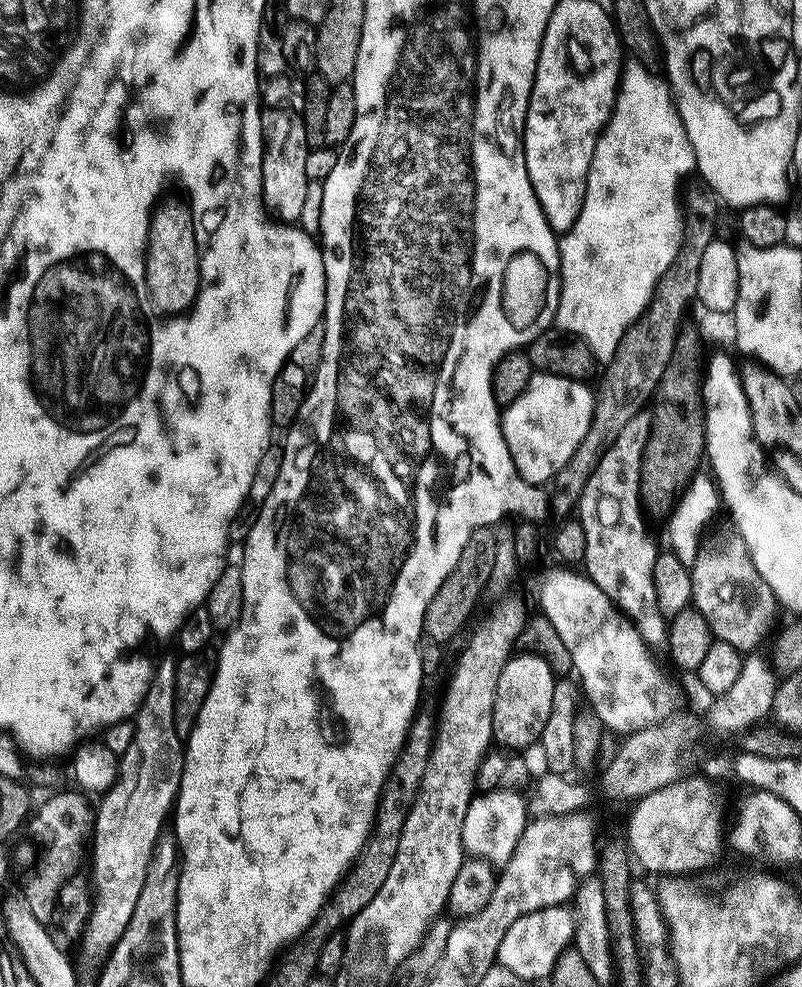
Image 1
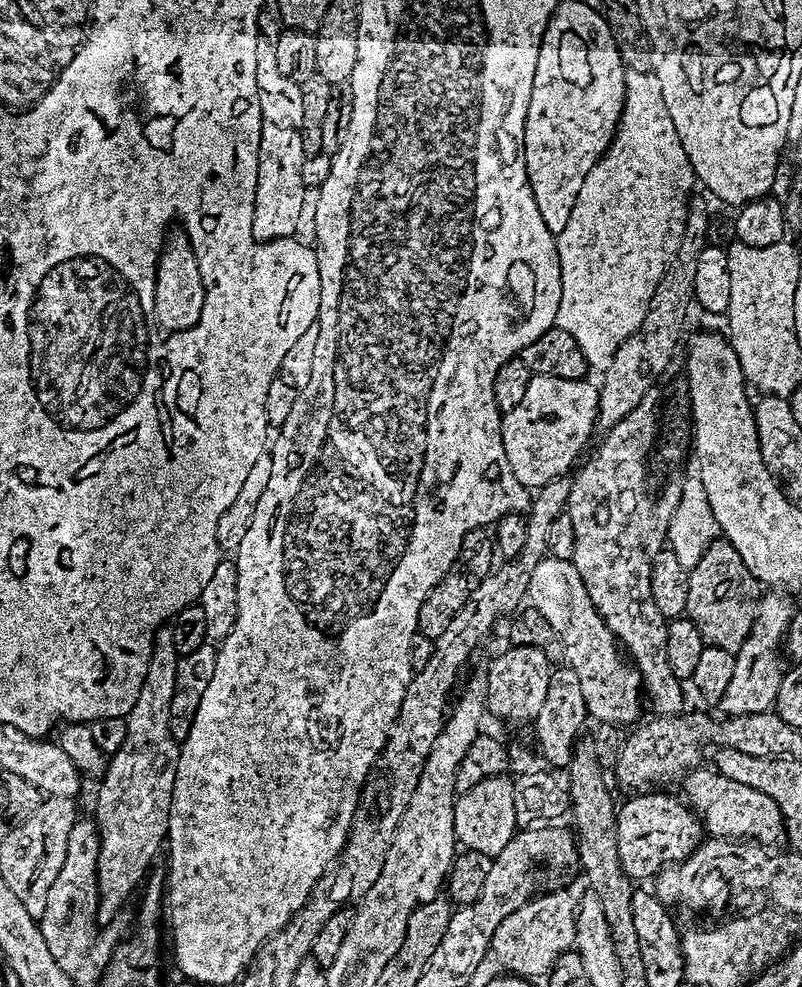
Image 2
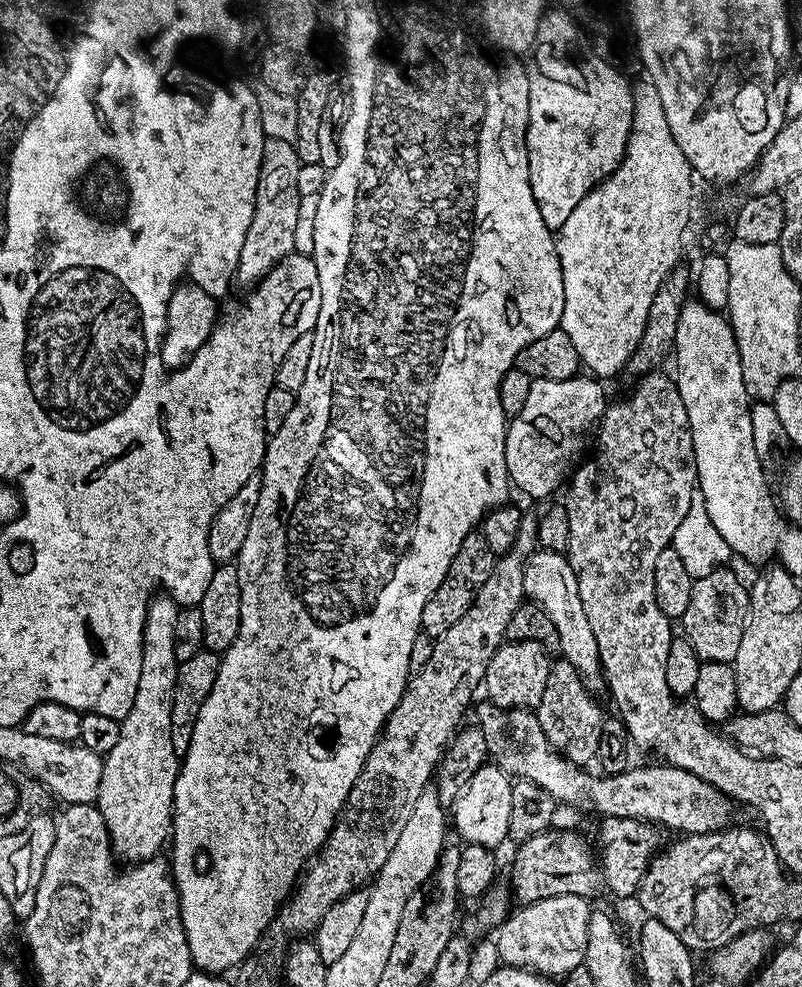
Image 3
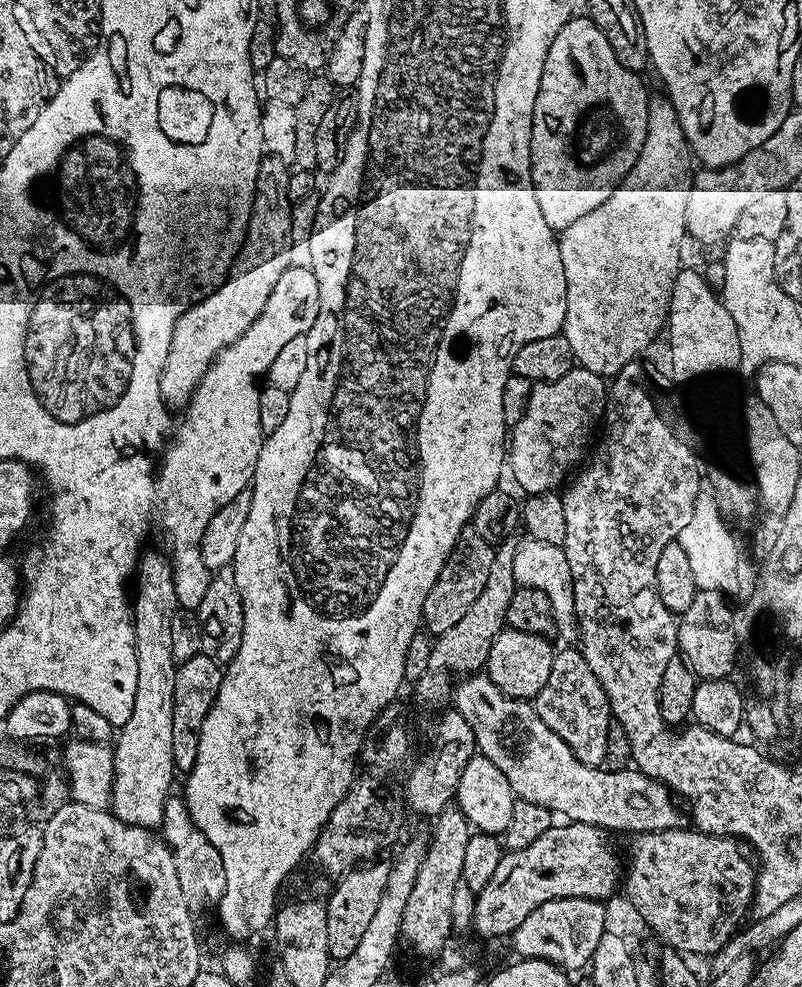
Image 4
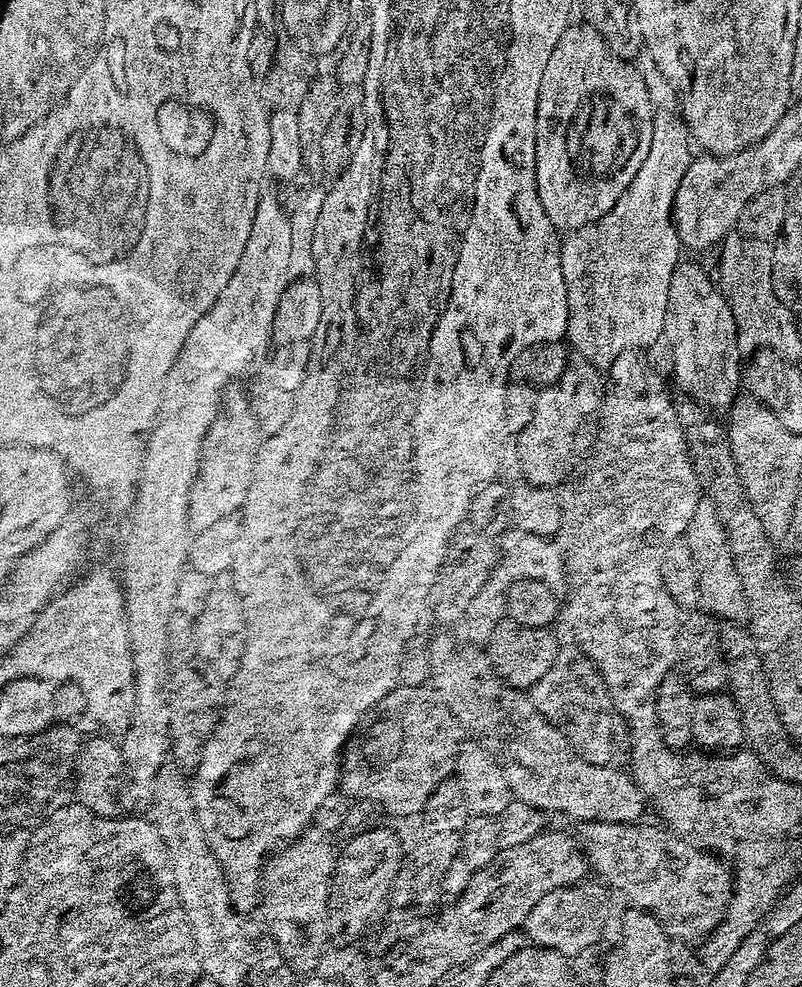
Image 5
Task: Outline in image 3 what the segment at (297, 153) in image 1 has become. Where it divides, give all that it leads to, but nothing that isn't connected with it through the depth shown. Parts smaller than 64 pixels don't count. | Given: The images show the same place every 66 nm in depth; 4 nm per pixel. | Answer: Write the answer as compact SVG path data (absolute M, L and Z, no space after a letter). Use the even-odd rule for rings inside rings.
M265 139L260 173L256 179L256 200L252 204L252 221L246 230L240 259L236 261L235 279L247 286L263 280L265 274L283 256L293 255L294 230L297 229L300 194L295 182L300 168L296 145L290 141Z

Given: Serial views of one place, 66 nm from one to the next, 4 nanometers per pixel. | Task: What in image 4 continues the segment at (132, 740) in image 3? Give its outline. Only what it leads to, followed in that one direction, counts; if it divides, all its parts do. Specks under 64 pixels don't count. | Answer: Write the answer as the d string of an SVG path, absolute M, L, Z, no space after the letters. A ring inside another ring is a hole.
M145 551L134 573L132 600L134 646L138 658L138 694L134 698L130 722L119 725L114 740L114 786L110 811L130 826L149 830L160 828L162 810L173 791L172 776L176 772L172 749L172 703L178 665L174 649L170 647L170 625L179 608L171 559L165 553L163 556L160 552Z

